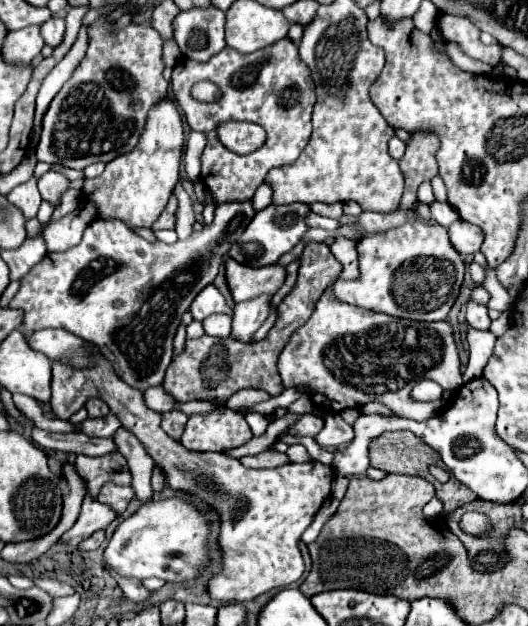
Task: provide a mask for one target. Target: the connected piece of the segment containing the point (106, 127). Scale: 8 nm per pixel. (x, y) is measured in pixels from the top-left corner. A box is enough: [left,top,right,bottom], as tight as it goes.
[36,19,168,169]

